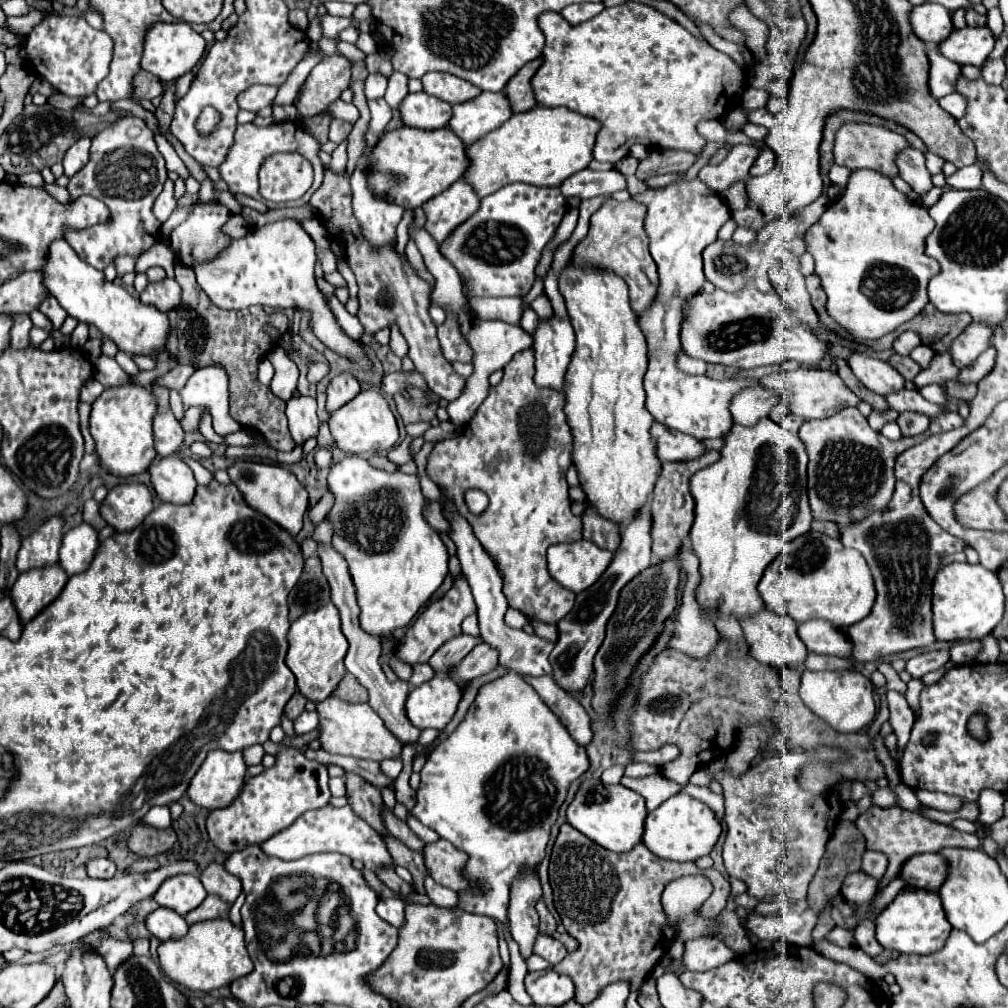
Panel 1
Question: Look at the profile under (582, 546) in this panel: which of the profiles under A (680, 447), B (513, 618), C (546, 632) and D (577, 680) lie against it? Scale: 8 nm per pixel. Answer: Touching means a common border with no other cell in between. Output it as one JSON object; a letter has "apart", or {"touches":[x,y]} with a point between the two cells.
{"A":"apart","B":"apart","C":"apart","D":{"touches":[601,574]}}

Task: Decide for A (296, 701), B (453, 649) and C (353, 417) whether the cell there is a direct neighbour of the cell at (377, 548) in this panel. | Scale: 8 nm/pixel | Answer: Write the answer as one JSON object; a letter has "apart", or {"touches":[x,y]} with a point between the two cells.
{"A":"apart","B":"apart","C":{"touches":[355,454]}}

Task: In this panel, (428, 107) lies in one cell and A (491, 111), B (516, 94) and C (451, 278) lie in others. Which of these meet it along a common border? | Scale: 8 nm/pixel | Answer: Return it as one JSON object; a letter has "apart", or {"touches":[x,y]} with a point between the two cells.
{"A":{"touches":[451,115]},"B":"apart","C":"apart"}

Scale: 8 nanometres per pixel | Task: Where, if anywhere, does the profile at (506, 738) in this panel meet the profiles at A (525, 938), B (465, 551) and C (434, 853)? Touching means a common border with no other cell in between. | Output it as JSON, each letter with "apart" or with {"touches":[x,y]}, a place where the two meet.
{"A":{"touches":[508,921]},"B":{"touches":[516,672]},"C":{"touches":[463,866]}}

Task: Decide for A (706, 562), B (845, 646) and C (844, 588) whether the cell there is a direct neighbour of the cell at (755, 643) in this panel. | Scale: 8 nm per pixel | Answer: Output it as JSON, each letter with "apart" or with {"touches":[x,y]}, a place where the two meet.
{"A":{"touches":[752,614]},"B":{"touches":[801,639]},"C":{"touches":[780,613]}}

